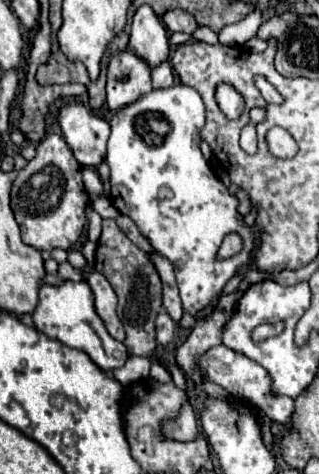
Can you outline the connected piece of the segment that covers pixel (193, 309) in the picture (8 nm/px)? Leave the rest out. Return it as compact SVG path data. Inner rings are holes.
M176 83L166 89L152 89L150 93L144 93L138 101L118 109L108 123L112 129L106 151L112 183L110 201L122 215L130 215L136 221L142 235L148 237L150 245L160 255L172 261L184 311L196 315L220 293L226 281L234 277L238 267L248 265L250 253L254 249L254 235L252 229L242 223L242 215L238 213L238 199L230 195L228 187L224 187L220 179L216 179L200 153L200 131L206 123L204 101L194 87ZM232 231L242 237L244 247L234 257L218 259L218 247L222 245L222 239Z

